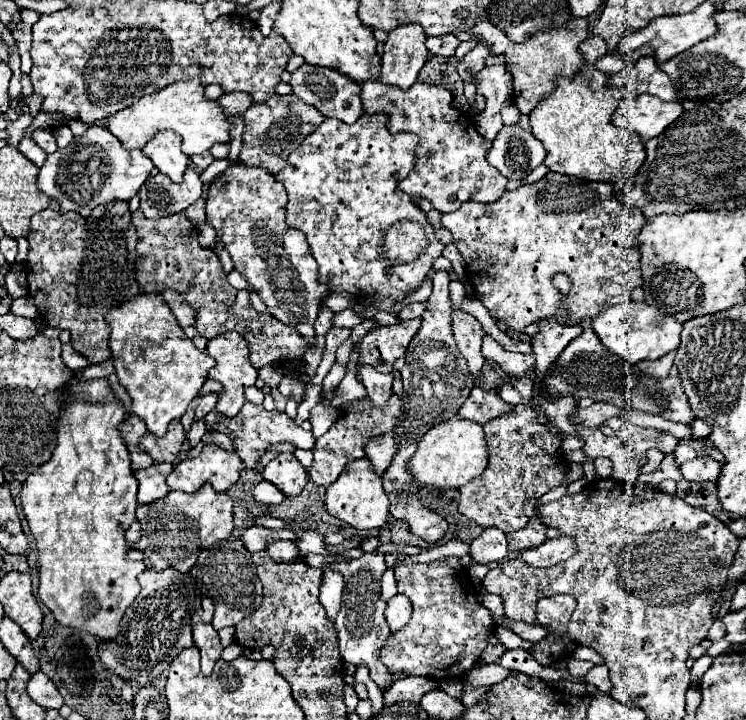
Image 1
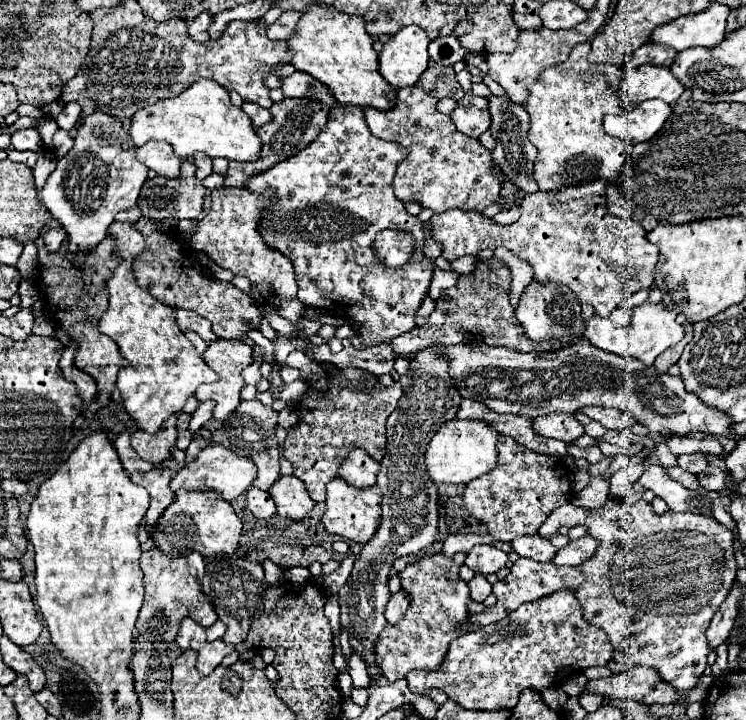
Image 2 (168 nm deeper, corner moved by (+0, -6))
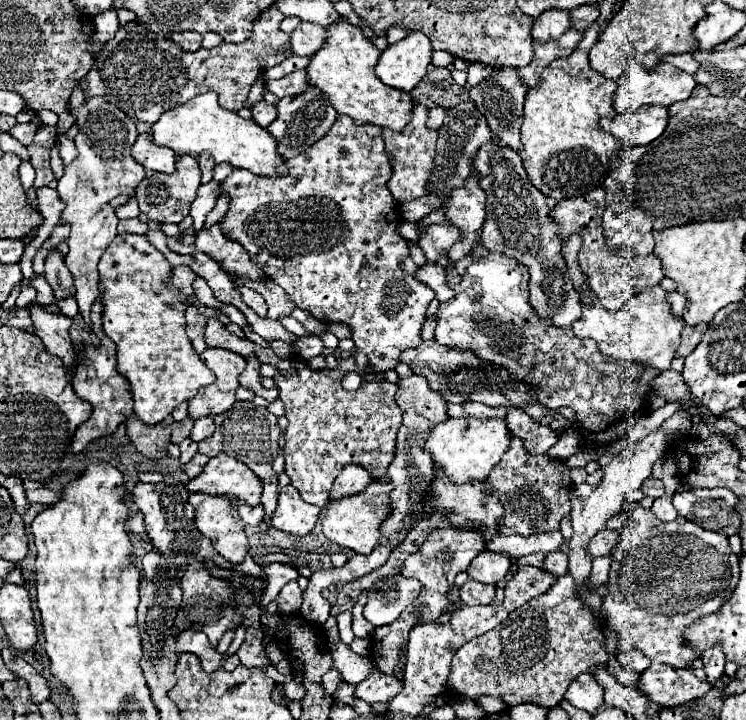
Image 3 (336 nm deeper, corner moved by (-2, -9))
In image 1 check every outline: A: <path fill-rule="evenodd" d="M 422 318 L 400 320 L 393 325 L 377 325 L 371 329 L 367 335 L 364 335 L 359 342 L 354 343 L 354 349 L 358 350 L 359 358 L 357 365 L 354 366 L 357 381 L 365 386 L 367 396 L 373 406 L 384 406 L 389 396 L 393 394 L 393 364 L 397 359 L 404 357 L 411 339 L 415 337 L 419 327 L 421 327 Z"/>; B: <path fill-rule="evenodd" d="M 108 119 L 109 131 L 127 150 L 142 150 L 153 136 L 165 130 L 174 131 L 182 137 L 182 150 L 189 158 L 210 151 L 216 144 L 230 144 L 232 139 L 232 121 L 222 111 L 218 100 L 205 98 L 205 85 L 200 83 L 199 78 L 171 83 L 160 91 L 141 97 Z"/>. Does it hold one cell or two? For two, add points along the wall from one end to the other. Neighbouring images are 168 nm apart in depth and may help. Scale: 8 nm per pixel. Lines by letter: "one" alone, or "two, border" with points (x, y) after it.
A: two, border (357, 364), (367, 363), (374, 366), (380, 372), (390, 373)
B: one

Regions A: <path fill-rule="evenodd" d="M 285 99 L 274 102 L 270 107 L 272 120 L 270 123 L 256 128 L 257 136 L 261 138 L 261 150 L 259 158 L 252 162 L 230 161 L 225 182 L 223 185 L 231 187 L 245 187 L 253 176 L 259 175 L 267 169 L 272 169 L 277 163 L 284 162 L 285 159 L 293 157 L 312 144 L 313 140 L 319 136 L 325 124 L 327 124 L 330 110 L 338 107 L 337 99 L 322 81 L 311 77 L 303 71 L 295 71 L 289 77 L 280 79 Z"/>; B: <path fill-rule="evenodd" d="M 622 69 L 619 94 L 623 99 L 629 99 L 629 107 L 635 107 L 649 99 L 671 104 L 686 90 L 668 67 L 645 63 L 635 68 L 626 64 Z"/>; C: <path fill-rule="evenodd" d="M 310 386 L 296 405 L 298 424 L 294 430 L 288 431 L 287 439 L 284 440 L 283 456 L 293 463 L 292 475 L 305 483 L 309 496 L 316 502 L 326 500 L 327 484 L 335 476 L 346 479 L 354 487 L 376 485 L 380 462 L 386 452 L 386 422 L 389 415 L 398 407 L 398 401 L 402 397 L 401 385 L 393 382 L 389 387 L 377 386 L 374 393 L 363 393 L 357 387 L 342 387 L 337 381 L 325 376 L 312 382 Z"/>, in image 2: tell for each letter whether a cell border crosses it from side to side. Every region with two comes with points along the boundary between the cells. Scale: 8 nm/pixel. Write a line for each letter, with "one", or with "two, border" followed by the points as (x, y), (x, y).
A: two, border (285, 98), (306, 97), (319, 100), (329, 110)
B: one
C: two, border (379, 462), (364, 448), (356, 447), (340, 462), (337, 469), (338, 475)

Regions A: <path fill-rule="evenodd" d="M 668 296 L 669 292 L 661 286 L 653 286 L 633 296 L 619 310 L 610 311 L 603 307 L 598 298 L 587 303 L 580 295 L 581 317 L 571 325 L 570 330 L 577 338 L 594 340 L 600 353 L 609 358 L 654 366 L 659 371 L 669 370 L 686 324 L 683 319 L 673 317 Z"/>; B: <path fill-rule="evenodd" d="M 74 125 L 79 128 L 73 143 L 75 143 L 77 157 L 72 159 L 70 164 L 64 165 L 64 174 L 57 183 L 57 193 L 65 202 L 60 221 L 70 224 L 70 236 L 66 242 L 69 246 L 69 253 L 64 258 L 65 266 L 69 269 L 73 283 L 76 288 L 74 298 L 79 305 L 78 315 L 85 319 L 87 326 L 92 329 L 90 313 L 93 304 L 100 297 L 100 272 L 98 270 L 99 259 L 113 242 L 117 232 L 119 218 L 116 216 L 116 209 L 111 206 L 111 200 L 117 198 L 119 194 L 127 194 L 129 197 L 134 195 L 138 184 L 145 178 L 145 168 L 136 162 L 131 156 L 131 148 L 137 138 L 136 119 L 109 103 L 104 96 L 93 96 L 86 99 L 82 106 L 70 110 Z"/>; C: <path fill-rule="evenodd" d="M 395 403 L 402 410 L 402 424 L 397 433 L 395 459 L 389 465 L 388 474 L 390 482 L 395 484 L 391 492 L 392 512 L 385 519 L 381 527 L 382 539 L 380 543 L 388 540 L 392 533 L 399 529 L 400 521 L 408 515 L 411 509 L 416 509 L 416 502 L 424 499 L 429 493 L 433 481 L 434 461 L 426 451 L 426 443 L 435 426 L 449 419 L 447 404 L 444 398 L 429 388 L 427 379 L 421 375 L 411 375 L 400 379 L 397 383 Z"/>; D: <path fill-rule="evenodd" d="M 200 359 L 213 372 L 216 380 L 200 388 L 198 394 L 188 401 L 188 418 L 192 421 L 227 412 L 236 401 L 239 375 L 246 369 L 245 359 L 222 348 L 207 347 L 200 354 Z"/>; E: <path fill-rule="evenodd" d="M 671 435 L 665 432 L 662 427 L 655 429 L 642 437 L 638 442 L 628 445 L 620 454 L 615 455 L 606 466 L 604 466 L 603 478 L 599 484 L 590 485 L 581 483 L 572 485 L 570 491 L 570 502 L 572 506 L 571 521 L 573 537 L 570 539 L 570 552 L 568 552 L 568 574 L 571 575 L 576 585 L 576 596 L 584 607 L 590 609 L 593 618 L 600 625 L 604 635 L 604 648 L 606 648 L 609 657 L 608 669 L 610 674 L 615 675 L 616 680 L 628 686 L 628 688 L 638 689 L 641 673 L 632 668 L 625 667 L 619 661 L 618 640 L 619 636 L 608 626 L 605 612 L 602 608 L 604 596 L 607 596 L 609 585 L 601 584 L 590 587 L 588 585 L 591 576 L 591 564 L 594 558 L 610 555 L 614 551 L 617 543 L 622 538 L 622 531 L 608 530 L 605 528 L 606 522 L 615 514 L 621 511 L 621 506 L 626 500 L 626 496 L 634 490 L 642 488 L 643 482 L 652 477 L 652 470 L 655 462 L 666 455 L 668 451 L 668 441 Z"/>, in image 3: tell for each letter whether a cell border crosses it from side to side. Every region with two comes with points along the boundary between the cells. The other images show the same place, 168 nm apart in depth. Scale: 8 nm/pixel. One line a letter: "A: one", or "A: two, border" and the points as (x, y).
A: one
B: one
C: one
D: one
E: two, border (605, 529), (601, 529), (587, 546), (589, 554), (593, 558)

